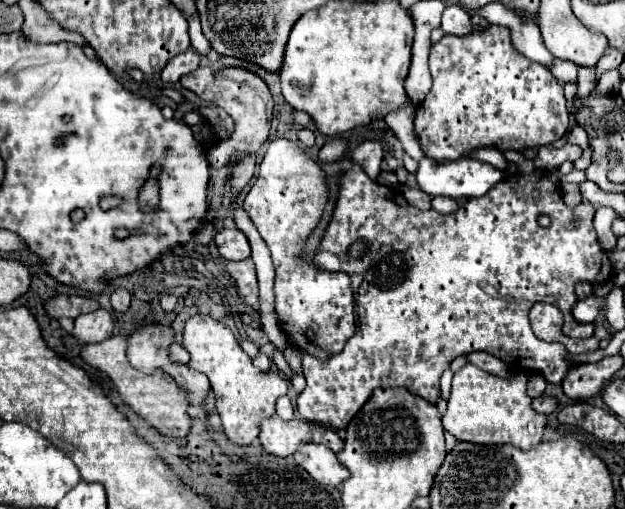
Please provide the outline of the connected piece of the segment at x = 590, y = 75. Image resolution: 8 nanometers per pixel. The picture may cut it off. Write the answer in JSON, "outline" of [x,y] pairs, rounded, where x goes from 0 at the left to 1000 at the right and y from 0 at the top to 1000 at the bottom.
{"outline":[[[928,130],[925,134],[925,181],[922,185],[928,193],[941,189],[954,173],[954,161],[957,161],[954,134],[934,134],[934,130]]]}

